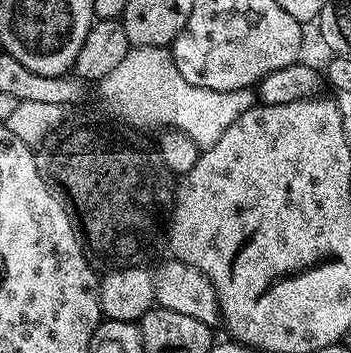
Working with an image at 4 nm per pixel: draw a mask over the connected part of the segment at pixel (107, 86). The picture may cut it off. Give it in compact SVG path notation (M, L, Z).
M131 47L124 61L100 81L100 87L103 101L119 115L115 116L123 124L134 129L173 129L191 138L200 149L216 145L216 141L224 137L228 125L256 105L255 92L250 89L217 91L188 85L188 81L180 77L180 69L176 69L170 47Z

